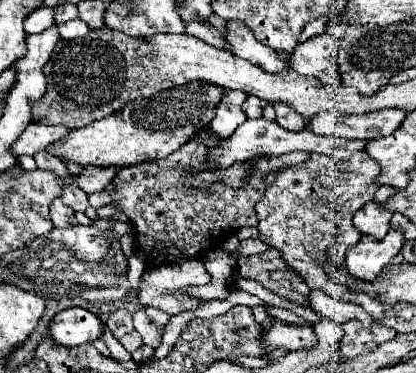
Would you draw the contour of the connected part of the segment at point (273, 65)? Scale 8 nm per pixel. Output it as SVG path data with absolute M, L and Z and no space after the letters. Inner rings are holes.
M241 21L227 23L227 37L225 39L227 39L233 55L247 59L249 63L261 67L263 71L269 71L271 75L277 71L291 69L291 65L281 61L281 57L271 47L265 47L263 43L259 43Z

